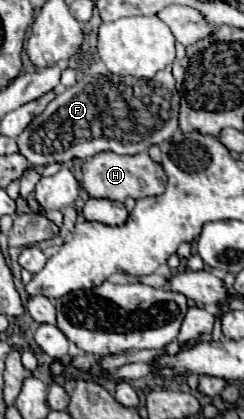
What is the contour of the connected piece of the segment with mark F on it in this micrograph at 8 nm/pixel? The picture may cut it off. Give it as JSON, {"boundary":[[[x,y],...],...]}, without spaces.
{"boundary":[[[163,69],[153,79],[137,79],[137,77],[117,77],[109,75],[83,75],[73,87],[57,95],[47,109],[37,115],[27,129],[17,137],[19,153],[33,165],[45,167],[49,163],[65,163],[69,159],[87,159],[101,151],[113,151],[119,155],[135,155],[139,151],[147,151],[149,145],[157,145],[173,137],[179,129],[179,93],[173,81],[171,69]]]}

